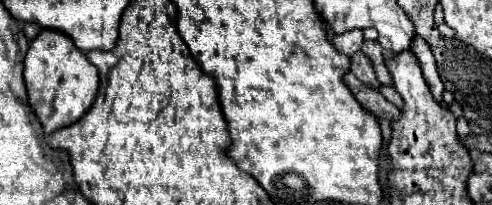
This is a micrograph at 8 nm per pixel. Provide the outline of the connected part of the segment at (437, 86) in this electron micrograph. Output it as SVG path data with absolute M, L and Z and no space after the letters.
M416 36L416 38L412 40L410 50L416 54L416 58L418 58L420 66L422 66L422 74L424 74L424 78L426 78L426 82L428 82L428 86L430 86L432 94L434 94L434 100L436 100L436 102L440 102L440 104L444 104L442 97L444 85L442 80L440 80L440 76L438 76L436 60L434 60L434 54L432 54L430 46L428 46L420 36Z

